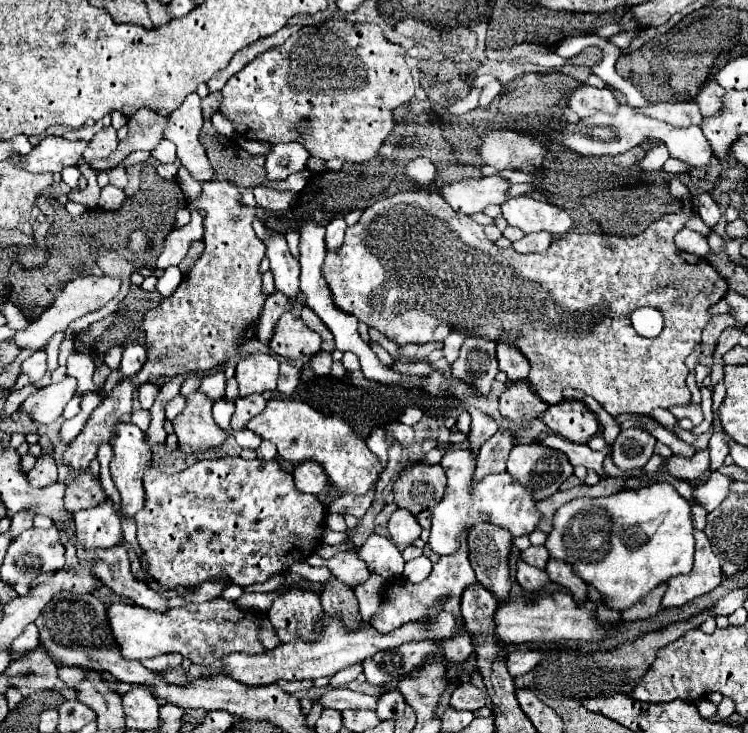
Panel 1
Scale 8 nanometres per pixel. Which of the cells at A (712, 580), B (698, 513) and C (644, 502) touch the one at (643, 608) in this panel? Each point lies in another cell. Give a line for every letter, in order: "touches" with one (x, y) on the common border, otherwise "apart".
A: touches (663, 595)
B: apart
C: touches (643, 595)

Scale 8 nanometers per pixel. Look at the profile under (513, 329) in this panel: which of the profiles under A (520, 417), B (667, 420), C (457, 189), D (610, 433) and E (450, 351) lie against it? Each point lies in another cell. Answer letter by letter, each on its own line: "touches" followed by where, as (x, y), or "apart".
A: touches (536, 392)
B: touches (656, 408)
C: touches (450, 205)
D: touches (600, 405)
E: touches (455, 329)

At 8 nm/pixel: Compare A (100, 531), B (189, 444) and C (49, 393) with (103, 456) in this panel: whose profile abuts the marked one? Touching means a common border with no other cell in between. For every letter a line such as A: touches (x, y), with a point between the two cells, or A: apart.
A: touches (113, 505)
B: apart
C: apart

